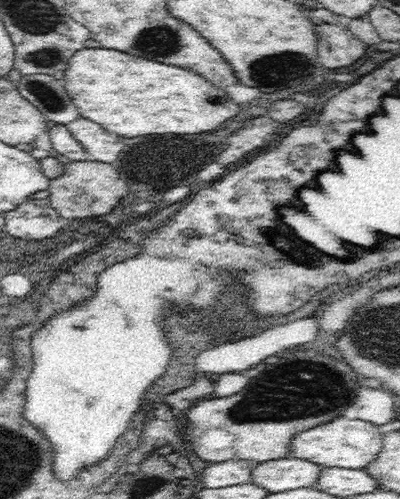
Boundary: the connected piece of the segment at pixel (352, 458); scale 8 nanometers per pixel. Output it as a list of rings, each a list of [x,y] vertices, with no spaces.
[[[338,417],[330,423],[317,425],[296,435],[290,444],[289,457],[305,459],[322,468],[365,469],[380,453],[382,436],[378,425],[374,425],[374,423]]]

